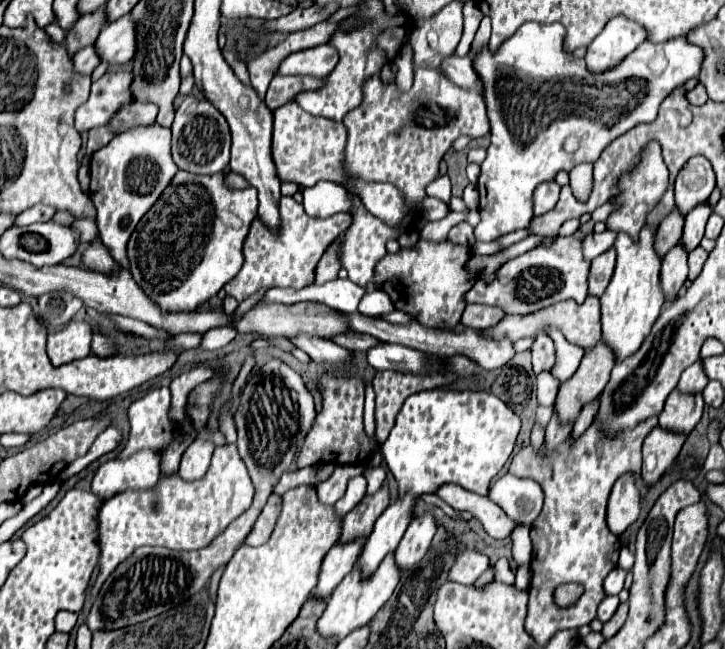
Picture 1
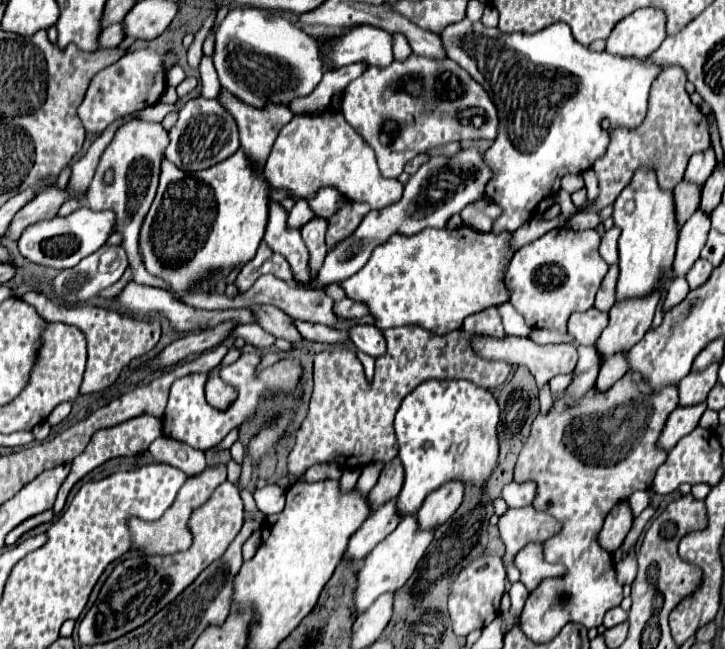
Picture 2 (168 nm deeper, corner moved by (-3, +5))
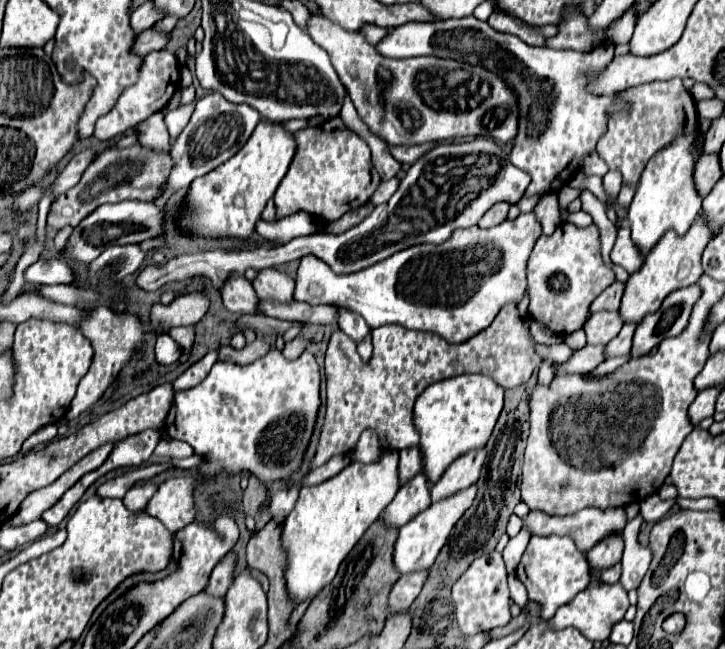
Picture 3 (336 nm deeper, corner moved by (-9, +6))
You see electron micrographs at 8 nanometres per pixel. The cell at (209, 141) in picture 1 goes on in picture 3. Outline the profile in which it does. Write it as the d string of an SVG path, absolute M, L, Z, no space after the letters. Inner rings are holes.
M211 92L203 96L201 100L197 100L195 112L189 124L183 128L183 132L173 142L173 148L171 148L173 168L159 196L163 200L169 200L175 192L179 192L181 188L187 188L193 178L211 172L213 168L217 168L219 164L235 156L245 146L255 126L259 124L259 120L261 116L257 110L253 110L247 104L231 104L229 100L219 96L219 92Z

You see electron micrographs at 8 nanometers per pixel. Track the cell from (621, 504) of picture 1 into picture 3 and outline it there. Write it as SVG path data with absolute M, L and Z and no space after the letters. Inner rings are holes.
M617 532L615 536L595 544L595 548L591 548L591 552L587 552L587 560L591 562L593 570L605 570L613 564L617 564L621 560L623 554L623 536Z

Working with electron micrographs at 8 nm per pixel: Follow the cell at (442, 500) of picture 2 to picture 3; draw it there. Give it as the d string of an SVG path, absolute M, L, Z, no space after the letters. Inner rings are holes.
M485 448L481 450L471 450L467 456L459 456L441 476L441 480L431 486L431 502L447 500L455 492L461 492L469 486L473 486L479 478L481 466L485 460Z

